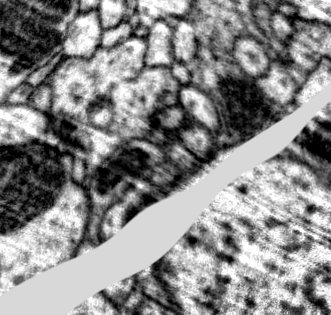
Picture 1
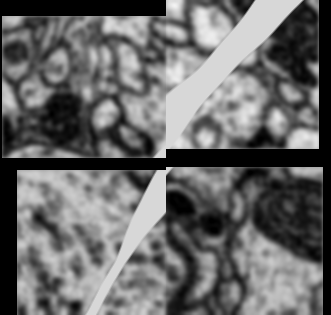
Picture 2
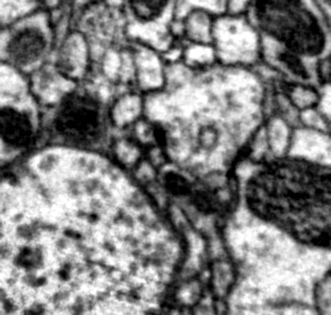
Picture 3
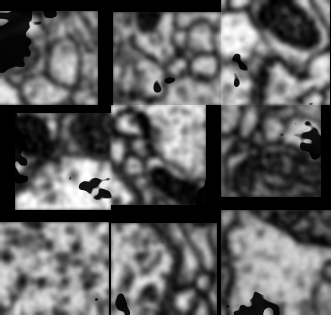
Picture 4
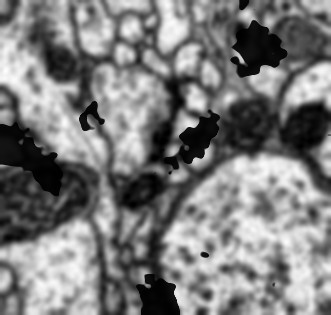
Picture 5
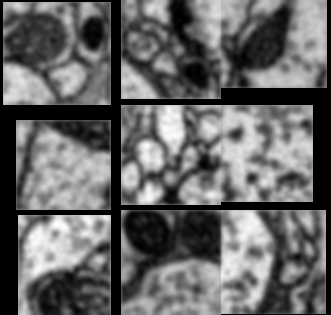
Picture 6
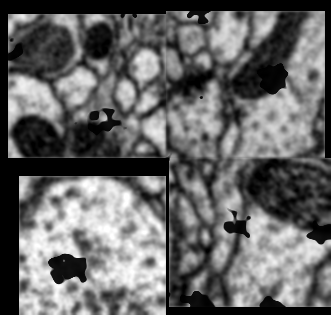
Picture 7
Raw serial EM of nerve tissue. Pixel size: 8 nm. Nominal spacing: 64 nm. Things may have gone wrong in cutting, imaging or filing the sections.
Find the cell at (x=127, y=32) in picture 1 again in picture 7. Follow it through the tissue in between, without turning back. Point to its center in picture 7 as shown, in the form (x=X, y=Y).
(x=203, y=61)

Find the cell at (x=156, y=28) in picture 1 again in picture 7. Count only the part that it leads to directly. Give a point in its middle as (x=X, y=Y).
(x=145, y=66)

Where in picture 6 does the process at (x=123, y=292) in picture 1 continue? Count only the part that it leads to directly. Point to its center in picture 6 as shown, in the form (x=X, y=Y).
(x=318, y=303)

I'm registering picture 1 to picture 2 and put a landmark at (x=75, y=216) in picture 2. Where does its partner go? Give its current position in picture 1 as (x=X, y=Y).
(x=269, y=230)

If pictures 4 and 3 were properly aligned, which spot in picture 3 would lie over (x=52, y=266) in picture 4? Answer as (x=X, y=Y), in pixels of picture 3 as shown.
(x=53, y=254)

